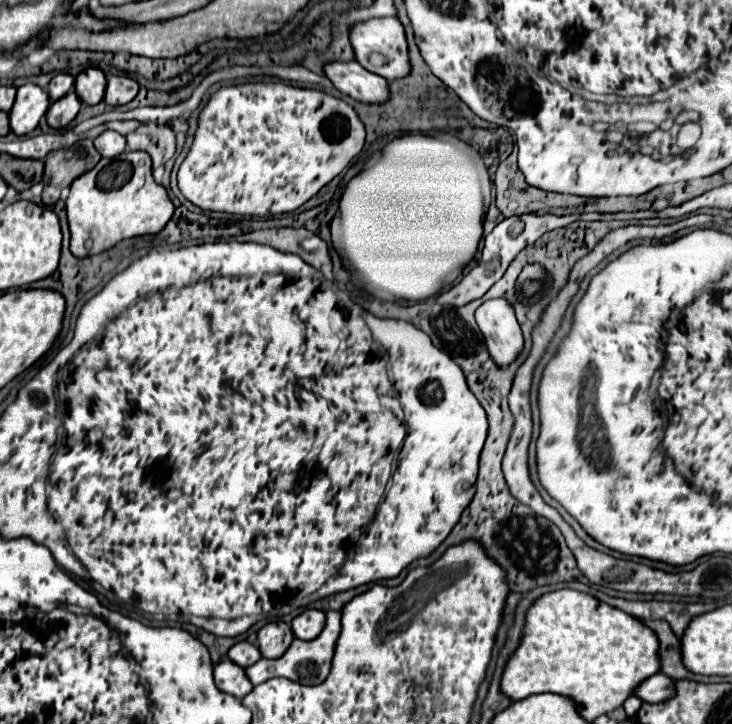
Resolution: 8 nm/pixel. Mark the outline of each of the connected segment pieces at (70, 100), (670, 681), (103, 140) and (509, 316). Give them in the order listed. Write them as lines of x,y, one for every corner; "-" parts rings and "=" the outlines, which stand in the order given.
72,90
66,96
62,96
60,100
50,104
50,108
46,112
46,122
48,122
50,128
60,130
60,128
68,126
76,118
78,110
80,110
80,100
78,100
76,92
=
658,672
656,676
650,676
648,680
644,680
638,688
636,688
636,696
642,698
644,702
650,704
658,704
664,700
670,700
672,694
676,692
676,680
670,676
664,676
662,672
=
104,130
96,140
94,140
96,150
106,156
106,158
116,158
126,150
126,138
114,130
=
486,300
476,310
476,322
482,330
484,344
498,368
510,366
524,348
520,324
506,300

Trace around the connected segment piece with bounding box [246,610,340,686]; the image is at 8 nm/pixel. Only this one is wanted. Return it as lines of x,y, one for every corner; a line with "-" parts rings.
328,610
326,612
326,626
324,630
314,638
314,640
298,640
294,638
294,642
290,644
290,648
284,652
284,656
280,658
274,658
274,660
268,660
268,658
262,658
258,660
256,664
248,666
246,668
246,674
250,678
250,682
256,686
256,684
262,684
270,678
276,678
276,676
282,676
282,678
288,678
288,680
294,680
294,682
300,682
300,684
308,684
308,686
314,686
314,684
320,684
326,680
328,672
330,672
330,662
332,662
332,654
334,654
334,644
336,644
336,638
340,634
340,612
336,610

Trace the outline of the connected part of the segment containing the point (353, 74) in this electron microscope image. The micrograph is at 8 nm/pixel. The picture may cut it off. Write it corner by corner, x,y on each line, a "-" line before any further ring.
332,62
324,68
334,88
364,104
378,104
388,100
388,80
368,72
358,62

